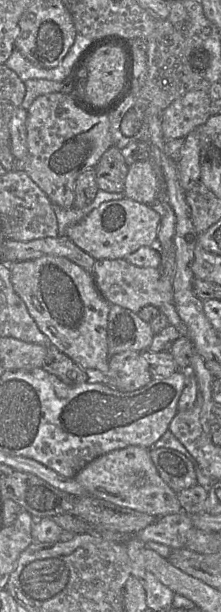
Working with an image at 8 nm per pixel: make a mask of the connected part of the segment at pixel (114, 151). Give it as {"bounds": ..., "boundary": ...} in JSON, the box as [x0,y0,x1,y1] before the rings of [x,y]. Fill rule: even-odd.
{"bounds":[95,146,129,193],"boundary":[[[111,146],[105,151],[95,167],[98,189],[110,193],[123,193],[129,166],[121,150]]]}

